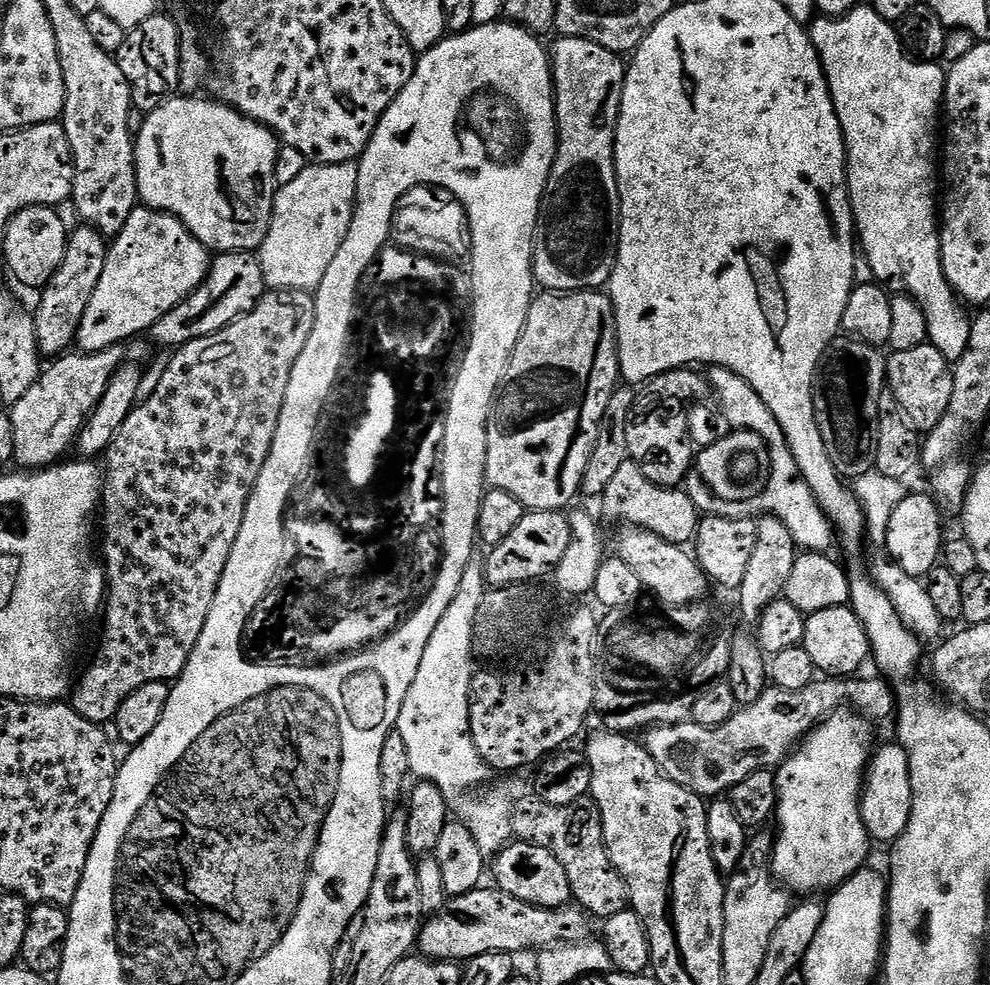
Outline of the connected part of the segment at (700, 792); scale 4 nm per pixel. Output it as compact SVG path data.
M820 678L806 690L782 690L771 686L765 687L764 693L752 704L745 704L726 722L717 728L703 728L691 722L682 724L661 724L652 726L643 733L644 748L658 762L658 766L678 786L690 790L701 798L720 798L725 795L742 778L750 778L758 770L775 769L792 755L797 744L818 724L823 724L829 716L837 711L839 704L849 704L863 719L869 722L884 720L893 715L894 692L889 681L883 678L860 680L861 678Z

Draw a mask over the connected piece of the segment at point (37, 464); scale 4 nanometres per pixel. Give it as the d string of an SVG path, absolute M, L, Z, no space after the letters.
M121 345L108 347L106 351L81 353L70 352L55 359L49 369L41 373L41 376L33 384L32 388L24 394L10 408L11 429L14 433L14 456L13 461L17 467L24 470L37 471L41 468L51 467L57 463L68 448L75 443L77 434L81 427L92 415L98 401L102 399L109 383L117 369L123 367L125 349Z

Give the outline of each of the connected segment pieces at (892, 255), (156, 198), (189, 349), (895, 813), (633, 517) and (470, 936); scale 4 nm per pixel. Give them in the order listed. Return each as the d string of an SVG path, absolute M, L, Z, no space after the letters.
M857 6L844 16L830 17L817 15L812 28L807 29L807 34L812 40L812 45L820 54L820 64L824 67L824 76L828 79L828 89L834 102L834 110L838 114L838 122L842 126L844 135L844 150L848 166L848 197L852 203L852 218L856 221L856 234L862 256L868 260L875 279L887 287L889 293L903 294L914 298L918 306L922 306L922 314L926 314L926 330L928 343L933 344L949 362L955 362L966 354L966 346L970 342L972 320L967 307L958 299L956 292L950 286L946 274L942 270L942 254L940 253L940 225L938 219L938 121L942 116L944 102L945 69L936 62L925 62L913 58L906 51L900 33L889 21L883 20L870 6Z
M169 98L163 104L158 105L153 112L147 113L143 117L144 125L141 128L139 125L138 131L135 133L136 191L139 199L149 208L157 208L159 212L165 212L174 218L178 218L186 226L186 230L190 230L190 234L194 234L194 238L198 238L198 242L205 244L213 253L255 253L259 249L261 242L266 238L266 234L270 230L270 222L272 221L272 207L276 201L276 193L278 191L276 166L278 164L278 152L282 150L279 137L276 136L272 129L265 127L264 124L242 115L235 108L231 108L221 101L212 98L209 98L209 100L196 100L200 98L180 99Z
M265 291L260 303L254 306L254 310L239 316L221 332L179 345L153 397L144 405L136 405L133 408L126 422L122 422L122 430L118 430L118 434L112 439L112 444L106 453L108 472L106 468L106 479L102 484L102 516L104 512L102 563L106 581L106 595L102 609L104 637L100 640L100 649L97 650L92 665L81 676L79 673L70 696L70 706L78 714L82 714L82 718L101 726L111 725L122 702L126 702L126 698L130 698L130 694L134 694L138 686L146 686L146 682L175 682L186 670L190 654L194 646L198 646L202 626L206 626L210 606L214 606L214 594L218 594L226 562L230 562L230 552L238 542L238 530L242 530L250 494L258 482L258 474L262 474L262 466L266 466L266 458L274 442L274 430L278 430L278 418L282 418L282 406L286 402L286 386L290 386L290 374L294 370L294 362L298 362L298 354L306 350L306 342L314 330L315 321L316 297L312 292Z
M899 742L884 744L873 751L864 778L864 791L860 794L860 813L869 837L873 841L895 842L906 830L912 813L912 787L910 786L910 762Z
M628 459L626 466L622 466L616 472L614 479L610 481L610 486L606 486L602 503L604 503L604 512L610 519L624 520L620 522L634 528L650 530L658 534L658 538L666 538L666 542L671 544L688 546L695 541L696 528L700 525L702 512L698 504L696 509L695 502L680 491L684 490L679 487L663 488L650 482L650 478L642 474L640 467Z
M481 886L470 894L453 896L449 899L443 912L429 915L421 923L420 939L418 941L419 955L429 960L447 960L449 962L467 962L475 956L490 954L491 952L528 952L531 948L543 950L557 944L582 944L589 939L592 932L593 917L589 916L579 906L565 906L563 908L539 908L533 904L522 902L510 894L500 891L495 886Z

